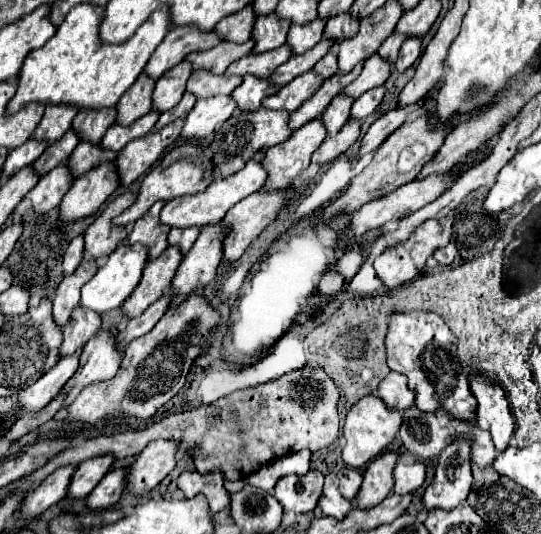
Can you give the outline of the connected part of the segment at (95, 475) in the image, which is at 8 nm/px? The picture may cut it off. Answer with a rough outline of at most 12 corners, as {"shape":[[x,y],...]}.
{"shape":[[114,458],[82,462],[70,478],[70,498],[86,498]]}

